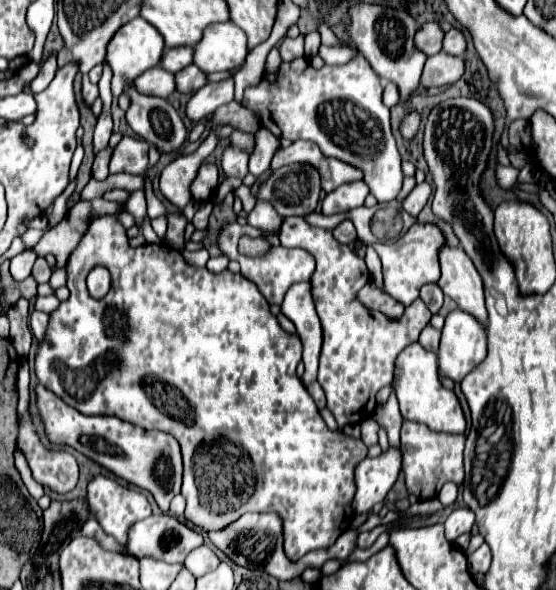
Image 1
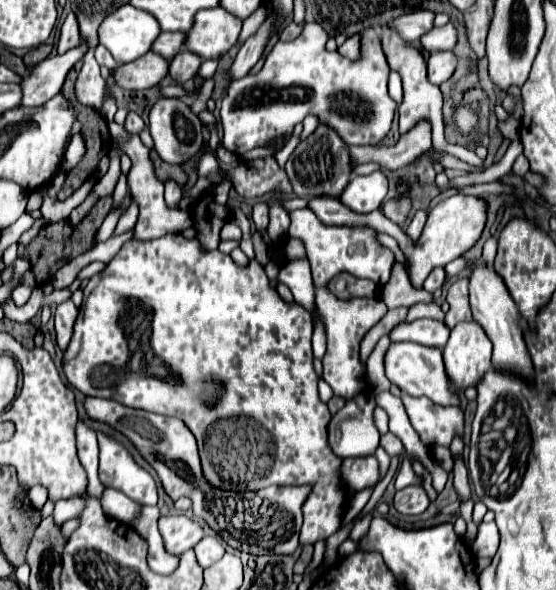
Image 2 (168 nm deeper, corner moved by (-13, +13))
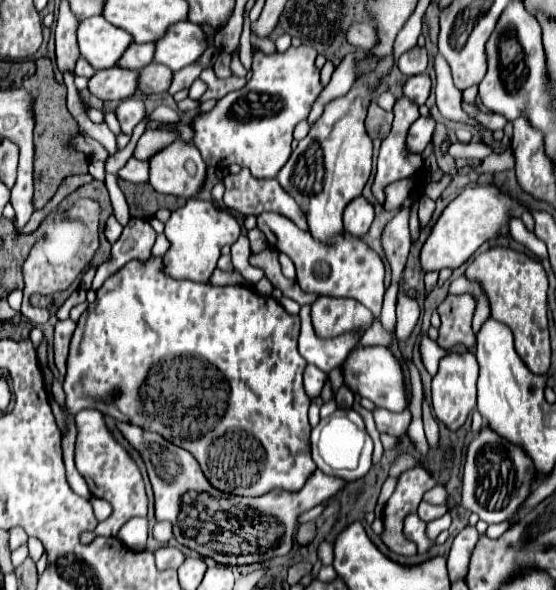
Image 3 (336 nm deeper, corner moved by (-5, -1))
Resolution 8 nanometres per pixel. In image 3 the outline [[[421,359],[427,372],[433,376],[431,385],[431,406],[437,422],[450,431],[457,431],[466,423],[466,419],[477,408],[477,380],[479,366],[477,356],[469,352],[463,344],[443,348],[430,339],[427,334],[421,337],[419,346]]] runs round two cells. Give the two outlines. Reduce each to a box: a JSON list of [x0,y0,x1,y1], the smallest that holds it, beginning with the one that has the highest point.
[[419,334,469,376],[431,352,479,431]]

